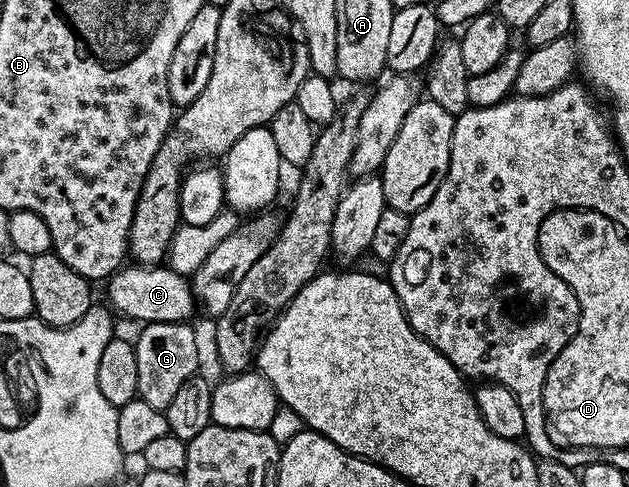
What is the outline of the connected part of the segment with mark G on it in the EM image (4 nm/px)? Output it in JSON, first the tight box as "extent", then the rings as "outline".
{"extent":[134,322,198,410],"outline":[[[160,322],[145,325],[134,344],[136,350],[136,374],[138,375],[138,396],[165,410],[174,399],[184,382],[196,375],[198,368],[198,336],[189,323],[173,324]]]}

